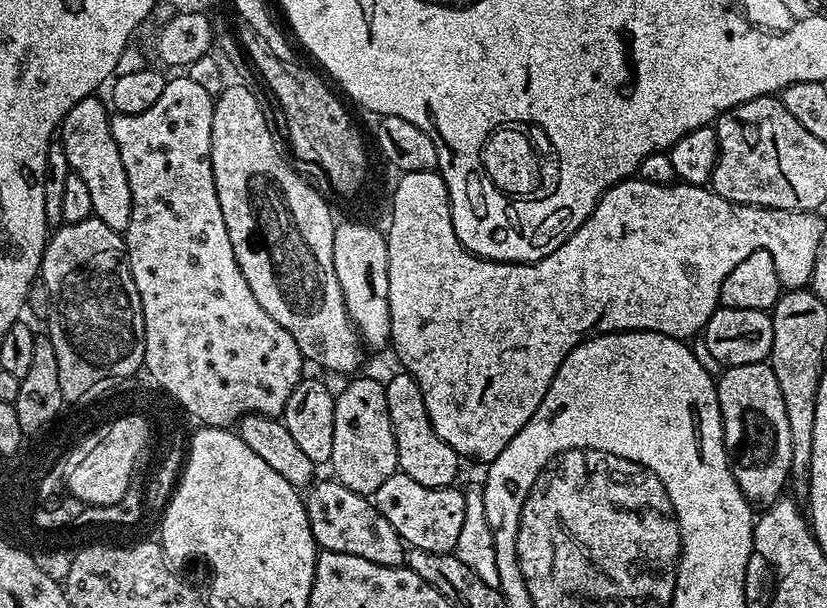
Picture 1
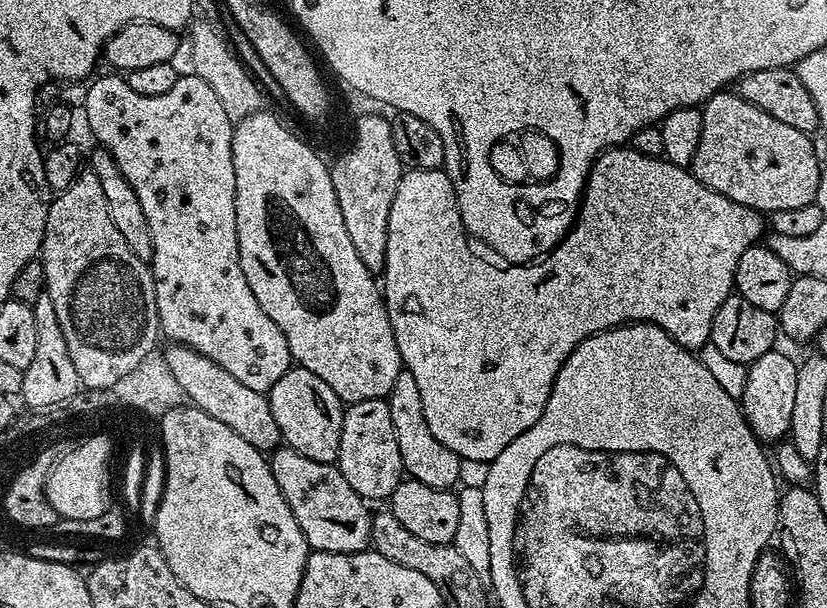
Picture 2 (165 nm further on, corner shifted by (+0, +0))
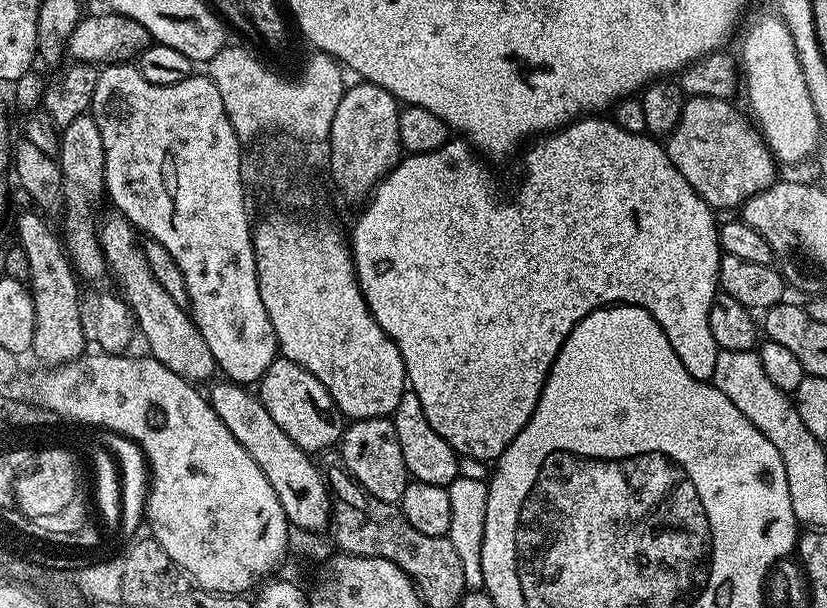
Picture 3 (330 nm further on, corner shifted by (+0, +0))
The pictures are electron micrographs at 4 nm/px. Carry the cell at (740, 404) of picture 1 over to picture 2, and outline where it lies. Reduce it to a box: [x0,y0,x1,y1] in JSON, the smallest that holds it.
[738,350,797,442]

